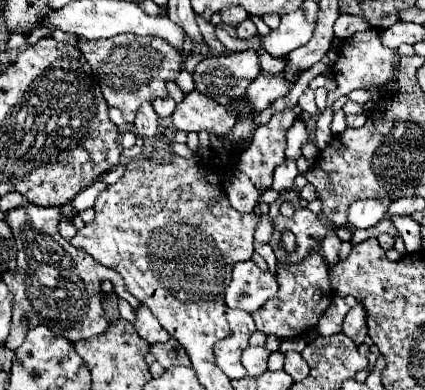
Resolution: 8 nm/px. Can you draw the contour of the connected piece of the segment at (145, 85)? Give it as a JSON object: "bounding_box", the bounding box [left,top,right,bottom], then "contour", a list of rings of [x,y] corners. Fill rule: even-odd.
{"bounding_box":[76,33,182,125],"contour":[[[130,33],[92,41],[78,37],[76,47],[94,69],[106,103],[110,107],[118,107],[128,125],[134,123],[134,115],[144,101],[168,95],[166,81],[176,79],[182,69],[182,53],[158,37],[134,37]]]}

